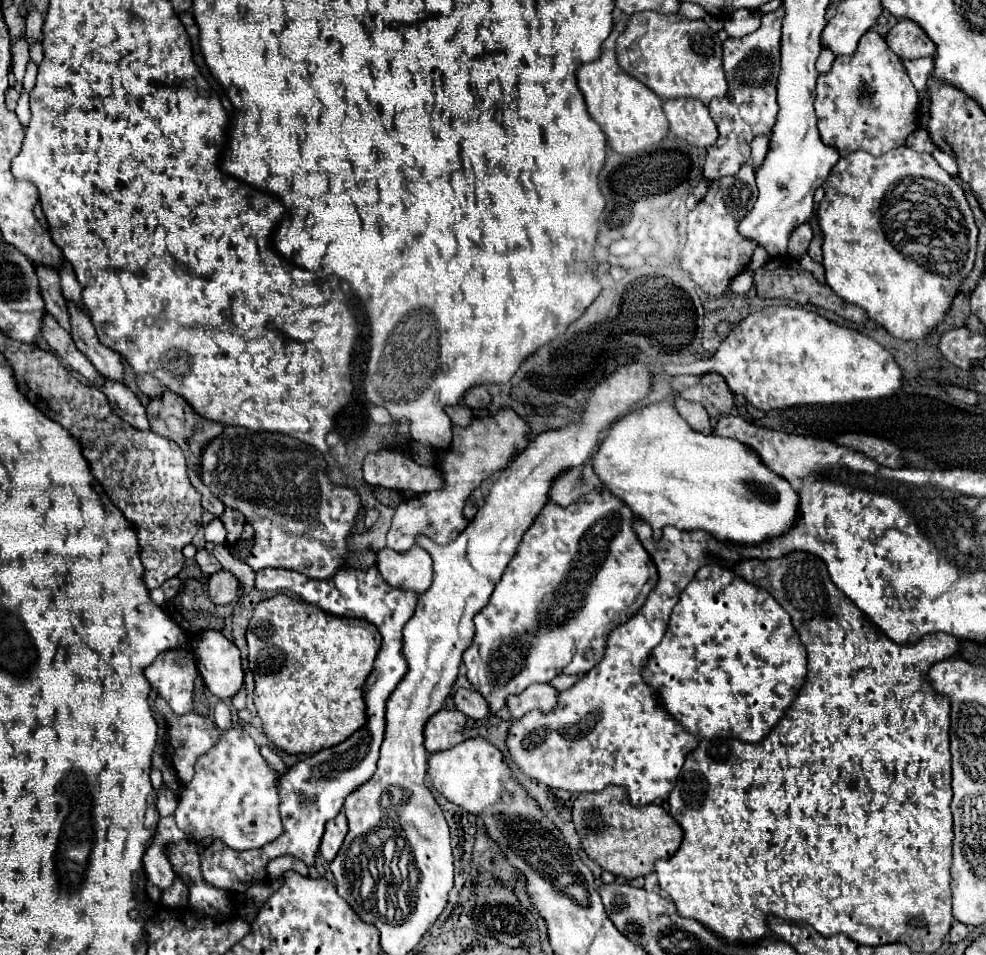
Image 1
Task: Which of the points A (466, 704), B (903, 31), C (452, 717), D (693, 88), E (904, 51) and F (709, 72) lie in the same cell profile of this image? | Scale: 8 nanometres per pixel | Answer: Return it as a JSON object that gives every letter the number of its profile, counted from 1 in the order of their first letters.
{"A":1,"B":2,"C":3,"D":4,"E":2,"F":4}

